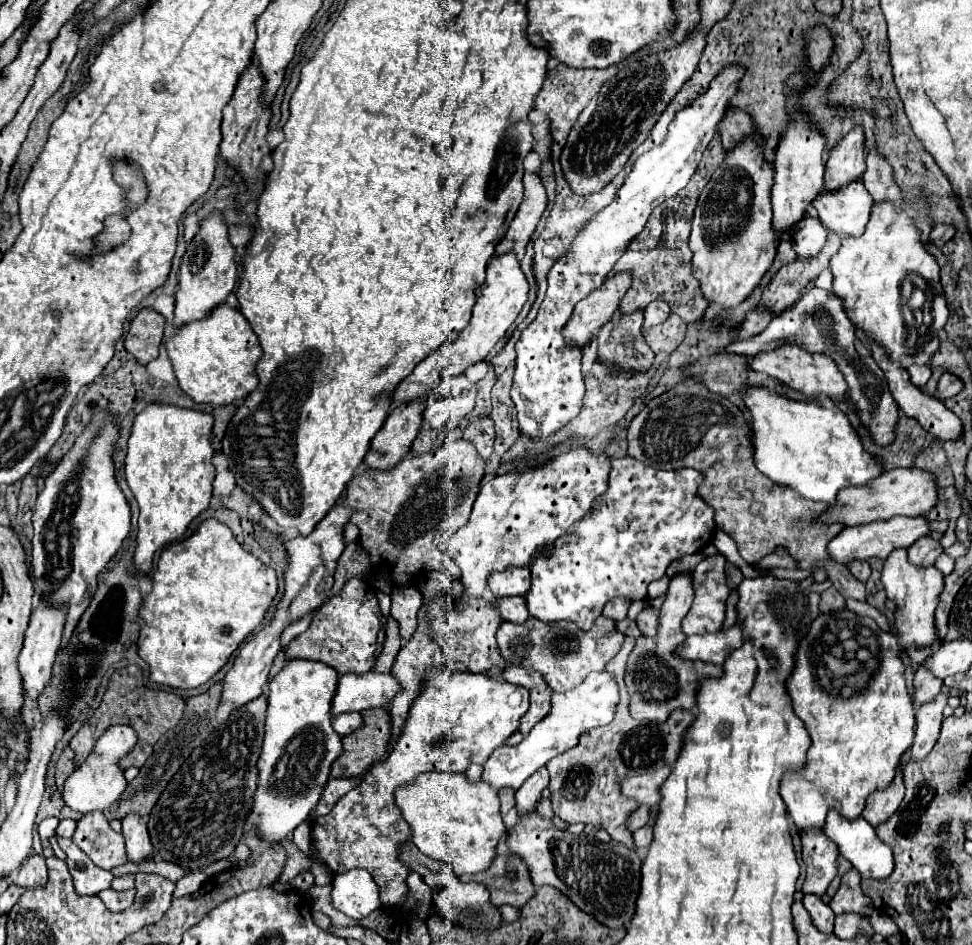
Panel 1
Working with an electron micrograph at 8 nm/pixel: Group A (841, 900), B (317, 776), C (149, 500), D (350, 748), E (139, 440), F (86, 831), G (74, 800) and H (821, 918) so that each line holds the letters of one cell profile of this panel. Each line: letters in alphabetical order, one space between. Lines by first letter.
A
B
C E
D
F
G
H

